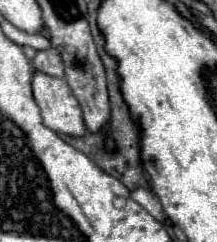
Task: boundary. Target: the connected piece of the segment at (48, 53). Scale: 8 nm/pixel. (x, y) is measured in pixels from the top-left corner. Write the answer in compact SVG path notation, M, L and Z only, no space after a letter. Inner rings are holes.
M48 48L48 50L38 52L34 58L34 68L40 72L46 72L50 76L58 76L58 78L64 76L62 58L60 58L60 52L56 48Z

